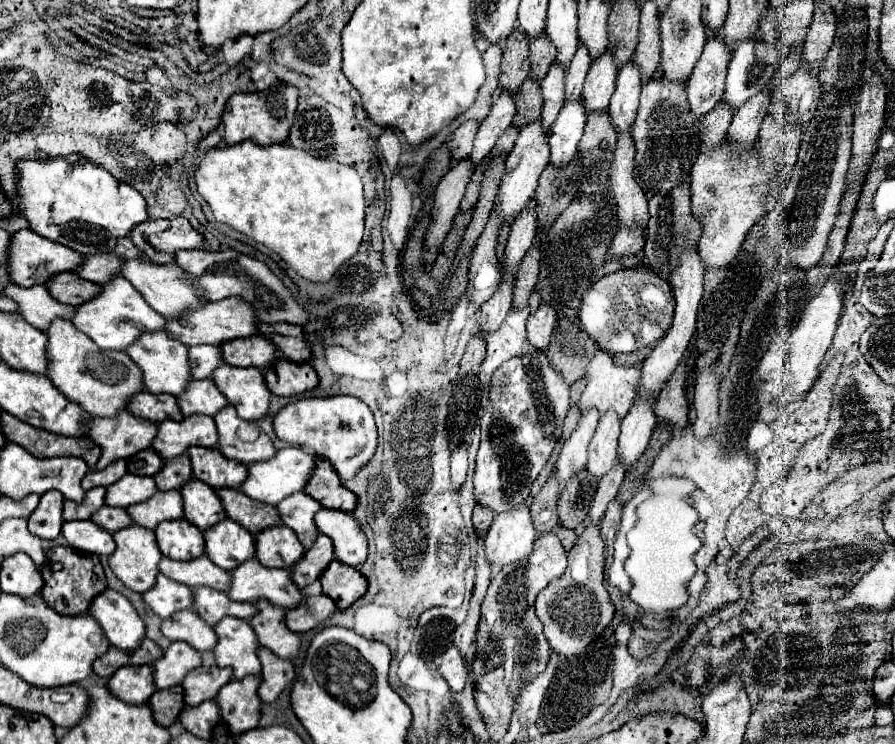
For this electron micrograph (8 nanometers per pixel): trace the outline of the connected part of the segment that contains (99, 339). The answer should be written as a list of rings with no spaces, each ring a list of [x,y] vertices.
[[[113,276],[113,280],[101,284],[101,290],[95,298],[75,308],[71,322],[77,330],[89,334],[103,350],[125,350],[141,332],[157,332],[165,328],[165,318],[157,314],[123,276]]]

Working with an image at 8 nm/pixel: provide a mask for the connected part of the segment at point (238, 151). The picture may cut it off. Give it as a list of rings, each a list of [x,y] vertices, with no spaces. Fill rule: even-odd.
[[[245,140],[243,144],[207,150],[195,170],[195,184],[217,222],[229,224],[255,242],[265,244],[305,280],[329,282],[335,270],[359,250],[365,224],[365,198],[361,178],[351,166],[315,158],[289,144],[259,146],[253,140]]]

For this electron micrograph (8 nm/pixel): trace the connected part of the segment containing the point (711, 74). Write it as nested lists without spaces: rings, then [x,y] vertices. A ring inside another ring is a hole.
[[[721,36],[707,38],[705,52],[693,70],[693,80],[687,84],[687,102],[695,118],[703,120],[721,100],[725,88],[725,68],[731,52],[725,48]]]

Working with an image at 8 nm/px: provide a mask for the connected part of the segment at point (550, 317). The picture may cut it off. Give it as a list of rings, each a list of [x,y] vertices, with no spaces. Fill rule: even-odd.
[[[541,304],[539,310],[529,316],[527,340],[537,352],[545,352],[547,350],[547,346],[551,342],[553,326],[555,326],[555,310],[549,308],[547,304]]]

